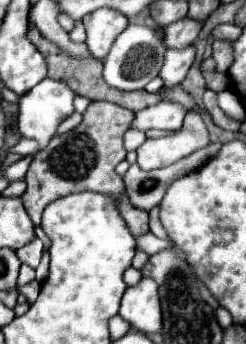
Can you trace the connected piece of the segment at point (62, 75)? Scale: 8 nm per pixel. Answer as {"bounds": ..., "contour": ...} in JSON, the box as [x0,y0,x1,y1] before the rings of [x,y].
{"bounds":[29,27,161,111],"contour":[[[35,27],[29,29],[29,39],[31,39],[31,43],[43,53],[43,57],[47,59],[49,77],[69,83],[69,87],[71,87],[77,95],[81,95],[81,97],[87,97],[87,99],[91,99],[91,101],[117,103],[117,105],[123,105],[123,107],[127,107],[127,109],[131,109],[131,111],[141,111],[141,109],[145,109],[145,107],[149,107],[149,105],[155,105],[155,103],[161,101],[161,97],[159,97],[157,93],[147,93],[147,91],[131,91],[131,93],[127,93],[127,91],[119,91],[119,89],[109,87],[109,85],[103,81],[103,75],[101,75],[101,71],[103,71],[103,63],[101,63],[101,61],[97,61],[97,59],[77,59],[77,57],[67,55],[67,53],[61,51],[55,43],[51,43],[49,39],[45,39]]]}

